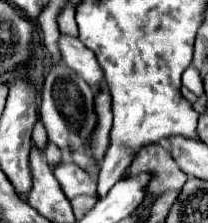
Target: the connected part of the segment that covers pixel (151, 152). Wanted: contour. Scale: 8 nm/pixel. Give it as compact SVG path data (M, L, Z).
M161 144L145 146L137 154L127 176L139 174L139 172L153 172L153 180L147 188L147 192L151 192L151 194L163 194L167 190L179 190L187 182L187 174L183 174L179 170L179 166L171 158L169 150Z

